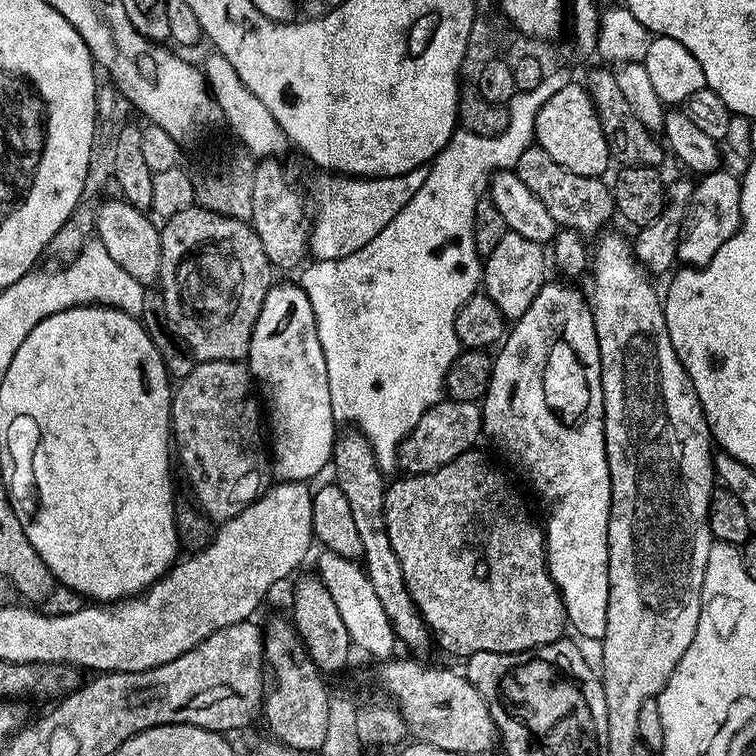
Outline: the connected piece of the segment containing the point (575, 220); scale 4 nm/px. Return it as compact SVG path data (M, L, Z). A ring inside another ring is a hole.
M540 147L527 148L522 158L518 158L514 171L534 197L546 206L554 222L561 229L579 232L585 238L592 238L605 227L603 224L616 212L612 189L607 183L603 184L605 181L601 177L582 177L571 173L558 162L552 161L546 150Z

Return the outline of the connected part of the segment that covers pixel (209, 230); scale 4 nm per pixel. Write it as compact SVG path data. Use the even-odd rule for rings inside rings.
M195 204L163 221L159 231L161 266L158 289L163 298L168 298L168 292L172 292L172 308L180 304L180 284L176 284L176 276L172 276L172 272L176 272L176 264L180 264L180 256L184 256L184 252L188 252L188 248L192 248L196 240L208 240L208 236L212 236L212 240L220 240L220 244L228 244L228 248L232 248L232 252L240 256L240 264L244 264L244 292L240 292L240 308L236 308L236 316L232 316L232 320L228 320L224 328L216 328L216 336L220 336L220 344L196 344L193 356L198 362L243 359L247 355L254 322L258 318L262 302L265 301L265 296L274 283L274 277L272 277L274 267L269 262L260 238L251 223L220 215ZM224 336L228 336L228 344L224 344Z

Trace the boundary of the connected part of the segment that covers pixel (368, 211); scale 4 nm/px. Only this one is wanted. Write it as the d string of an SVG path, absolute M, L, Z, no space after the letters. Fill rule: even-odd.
M423 164L415 167L414 170L406 174L394 176L376 176L376 177L345 177L334 176L330 179L330 191L324 190L318 200L318 214L314 216L311 223L310 239L308 241L309 255L315 260L336 261L341 260L348 254L360 250L370 240L377 236L397 216L410 200L422 188L426 182L431 165Z

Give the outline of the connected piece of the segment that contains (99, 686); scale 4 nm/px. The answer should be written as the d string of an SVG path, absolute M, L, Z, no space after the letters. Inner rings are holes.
M245 622L226 626L214 634L203 637L199 642L194 643L189 652L184 652L181 656L176 656L173 660L168 660L165 664L156 662L152 669L142 670L141 672L105 672L91 677L85 688L82 688L82 694L88 699L88 744L116 744L122 746L126 738L134 738L142 730L150 730L154 726L166 726L167 724L189 724L190 726L202 726L206 730L232 734L235 728L244 728L252 719L257 719L261 711L266 695L266 683L264 684L264 672L266 676L266 661L264 659L264 634L261 625L256 622Z

